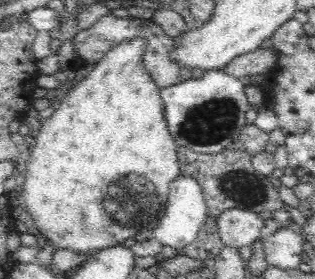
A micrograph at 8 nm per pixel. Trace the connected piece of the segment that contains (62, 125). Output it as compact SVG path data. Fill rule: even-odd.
M139 36L114 44L86 78L44 115L26 163L21 203L26 220L33 219L41 234L56 248L92 254L115 247L139 232L154 228L166 212L169 184L181 172L178 146L168 130L161 89L143 62L147 44Z

